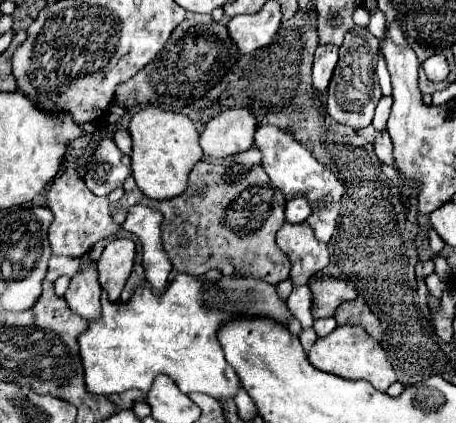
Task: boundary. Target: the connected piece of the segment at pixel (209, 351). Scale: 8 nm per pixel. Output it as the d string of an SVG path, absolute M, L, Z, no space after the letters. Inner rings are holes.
M177 274L163 294L137 288L127 304L109 302L107 292L102 290L101 320L89 322L87 332L79 336L85 386L93 394L119 394L131 388L147 394L153 378L167 374L183 394L203 392L215 400L233 400L241 382L223 360L217 338L221 324L233 318L271 318L277 322L285 316L285 304L273 284L237 274L221 276L217 282ZM269 310L275 314L271 316Z

